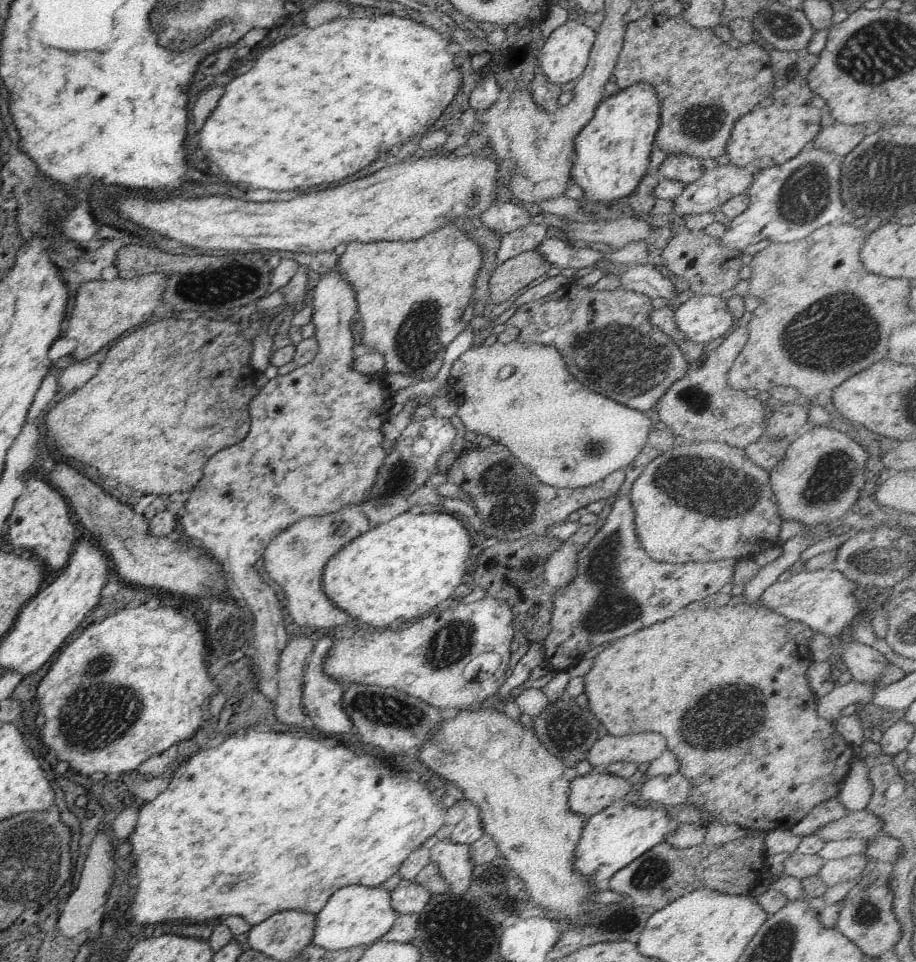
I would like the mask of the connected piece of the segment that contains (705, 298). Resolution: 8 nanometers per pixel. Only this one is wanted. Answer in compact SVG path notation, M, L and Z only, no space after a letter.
M695 295L674 308L674 322L678 330L684 334L684 340L690 340L694 344L711 343L732 329L735 324L734 317L726 301L720 295Z

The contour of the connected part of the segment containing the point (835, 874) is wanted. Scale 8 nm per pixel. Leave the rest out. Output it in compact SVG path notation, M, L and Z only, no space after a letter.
M865 853L843 859L827 860L820 868L818 877L828 887L858 878L870 860Z

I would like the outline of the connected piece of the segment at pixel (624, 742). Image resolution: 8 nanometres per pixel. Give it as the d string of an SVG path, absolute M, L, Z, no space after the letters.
M654 732L628 736L608 734L592 744L588 752L588 761L596 769L604 769L620 761L639 765L662 756L664 748L666 748L664 736Z

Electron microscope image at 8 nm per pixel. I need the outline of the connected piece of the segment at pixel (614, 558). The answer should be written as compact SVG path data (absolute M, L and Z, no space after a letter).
M620 495L612 504L612 511L606 518L606 523L590 540L586 548L579 552L577 568L570 584L556 591L552 597L553 611L551 618L552 630L544 640L546 664L551 664L558 672L566 668L574 668L580 658L590 650L614 642L622 636L628 636L640 628L650 626L652 622L666 620L674 612L683 611L688 604L703 600L719 592L730 582L734 582L735 567L740 558L726 558L726 560L706 561L702 563L666 563L650 558L648 552L640 546L636 534L636 514L629 495Z

